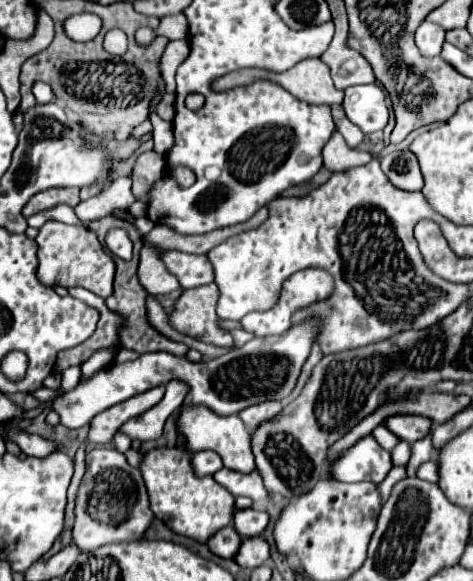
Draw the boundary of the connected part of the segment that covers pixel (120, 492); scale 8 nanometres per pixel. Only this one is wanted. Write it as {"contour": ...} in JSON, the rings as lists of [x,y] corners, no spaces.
{"contour":[[[95,447],[87,453],[85,475],[81,479],[75,497],[75,533],[73,539],[79,549],[93,551],[107,543],[133,541],[143,535],[149,527],[153,513],[149,509],[147,489],[139,469],[133,469],[125,455],[117,449]]]}

